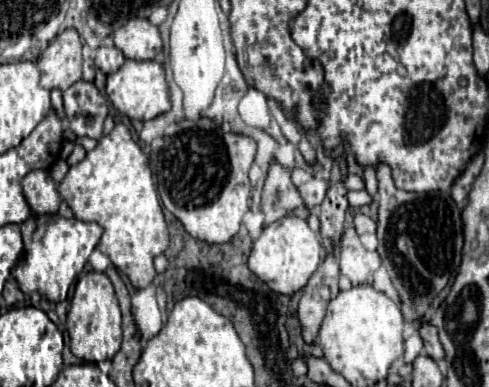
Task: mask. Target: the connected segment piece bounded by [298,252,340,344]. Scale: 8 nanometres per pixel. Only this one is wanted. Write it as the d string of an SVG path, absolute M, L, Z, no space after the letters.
M326 252L324 262L308 280L298 304L298 320L306 344L314 344L320 324L326 316L326 308L332 300L332 294L338 294L338 276L340 276L340 268L336 262L336 254Z

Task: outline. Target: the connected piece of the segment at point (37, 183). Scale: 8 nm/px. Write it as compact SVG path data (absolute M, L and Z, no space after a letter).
M32 170L22 180L24 196L34 214L54 214L60 204L60 194L48 170Z

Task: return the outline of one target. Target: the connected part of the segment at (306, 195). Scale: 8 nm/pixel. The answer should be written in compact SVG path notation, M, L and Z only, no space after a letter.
M312 176L306 184L302 184L298 188L298 192L304 198L306 208L314 208L314 206L318 206L324 200L324 196L328 192L328 180L320 178L320 176Z

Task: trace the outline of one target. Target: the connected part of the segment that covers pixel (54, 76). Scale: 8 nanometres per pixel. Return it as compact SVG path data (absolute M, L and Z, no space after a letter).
M76 28L62 30L40 54L36 66L42 72L40 86L68 90L82 80L82 40Z

